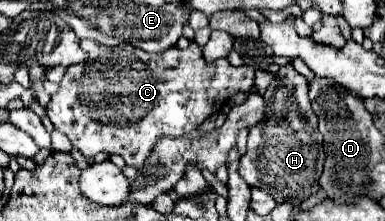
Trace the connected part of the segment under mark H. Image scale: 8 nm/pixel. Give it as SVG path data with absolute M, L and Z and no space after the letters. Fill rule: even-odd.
M293 63L281 65L273 83L263 93L265 117L249 131L247 153L241 157L239 173L251 187L267 189L277 203L295 201L299 205L309 195L319 191L317 179L323 171L323 137L317 129L317 117L307 97L307 79L299 75ZM253 141L253 143L251 143Z

